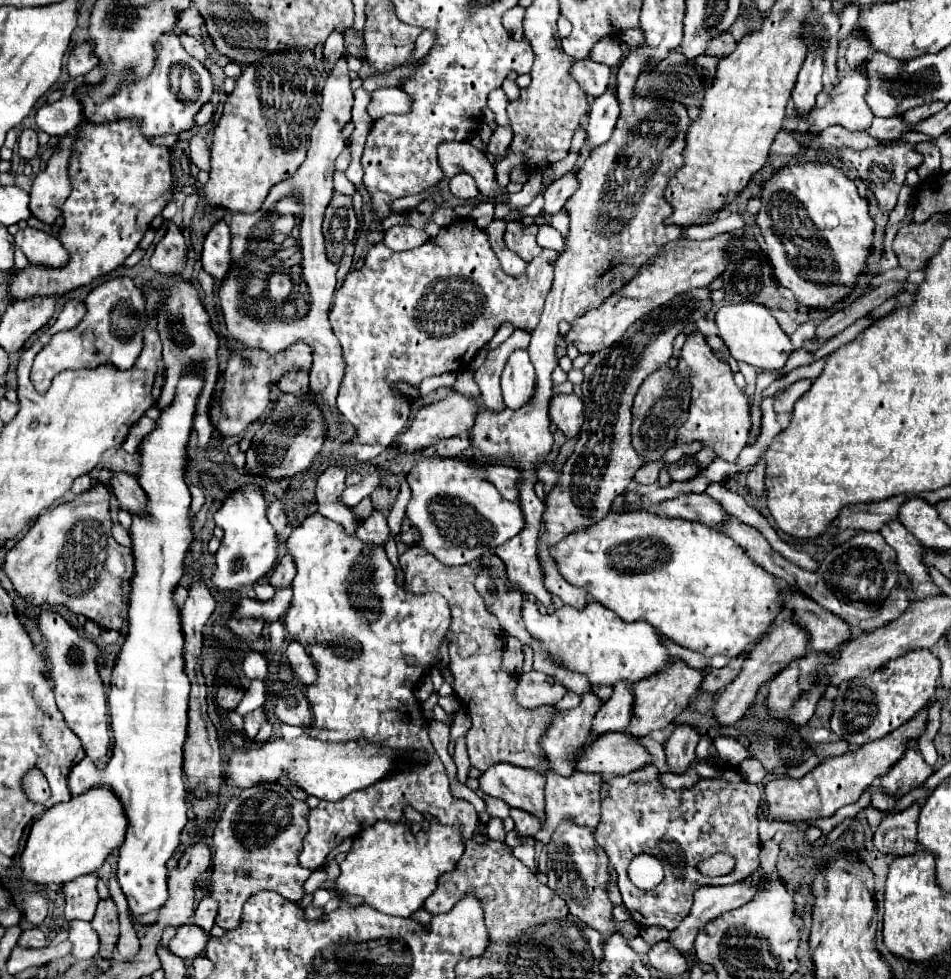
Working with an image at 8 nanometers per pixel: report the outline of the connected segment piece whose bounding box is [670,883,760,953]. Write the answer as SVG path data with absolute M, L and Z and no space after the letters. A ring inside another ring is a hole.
M732 883L724 887L700 887L694 893L694 905L690 915L670 933L670 941L682 953L692 951L696 933L722 913L734 911L752 901L760 891L760 883ZM684 931L684 933L682 933Z

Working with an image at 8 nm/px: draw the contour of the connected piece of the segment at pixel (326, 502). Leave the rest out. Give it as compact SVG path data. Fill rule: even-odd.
M338 465L328 467L316 487L316 503L318 503L318 513L324 515L330 521L336 521L344 527L348 535L356 535L356 521L352 517L352 511L348 505L342 503L342 493L344 493L344 477L346 471Z

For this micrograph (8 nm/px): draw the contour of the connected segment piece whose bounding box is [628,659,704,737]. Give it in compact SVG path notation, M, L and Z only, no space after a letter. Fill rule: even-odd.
M676 659L676 661L680 661L680 665L676 665L672 673L664 673L664 677L652 677L652 681L640 681L640 685L630 687L634 695L634 703L632 703L632 721L630 721L628 731L634 737L646 737L650 731L664 729L684 711L690 697L698 691L704 679L704 673L688 667L682 659Z

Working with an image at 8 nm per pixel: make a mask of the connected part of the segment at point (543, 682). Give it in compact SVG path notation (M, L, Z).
M538 671L522 673L518 687L516 687L516 699L526 709L534 709L534 707L542 707L542 705L554 705L566 693L568 693L568 689L560 681L556 681L550 675L538 673Z

